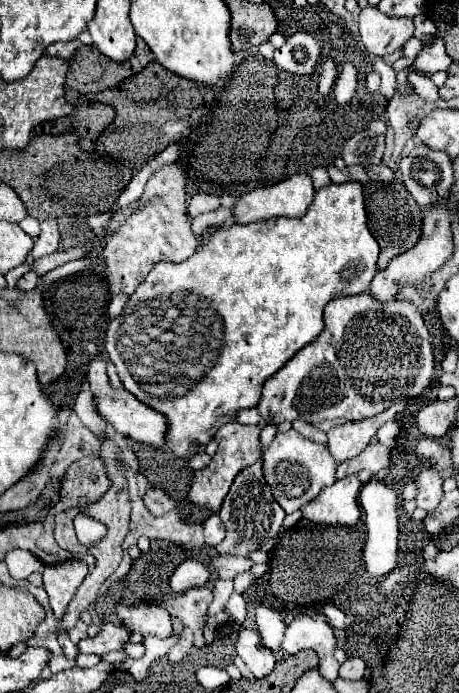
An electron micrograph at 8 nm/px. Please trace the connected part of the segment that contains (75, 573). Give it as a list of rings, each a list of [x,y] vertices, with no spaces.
[[[66,560],[62,564],[44,568],[44,588],[58,620],[62,620],[62,610],[66,610],[86,574],[88,566],[82,560]]]

